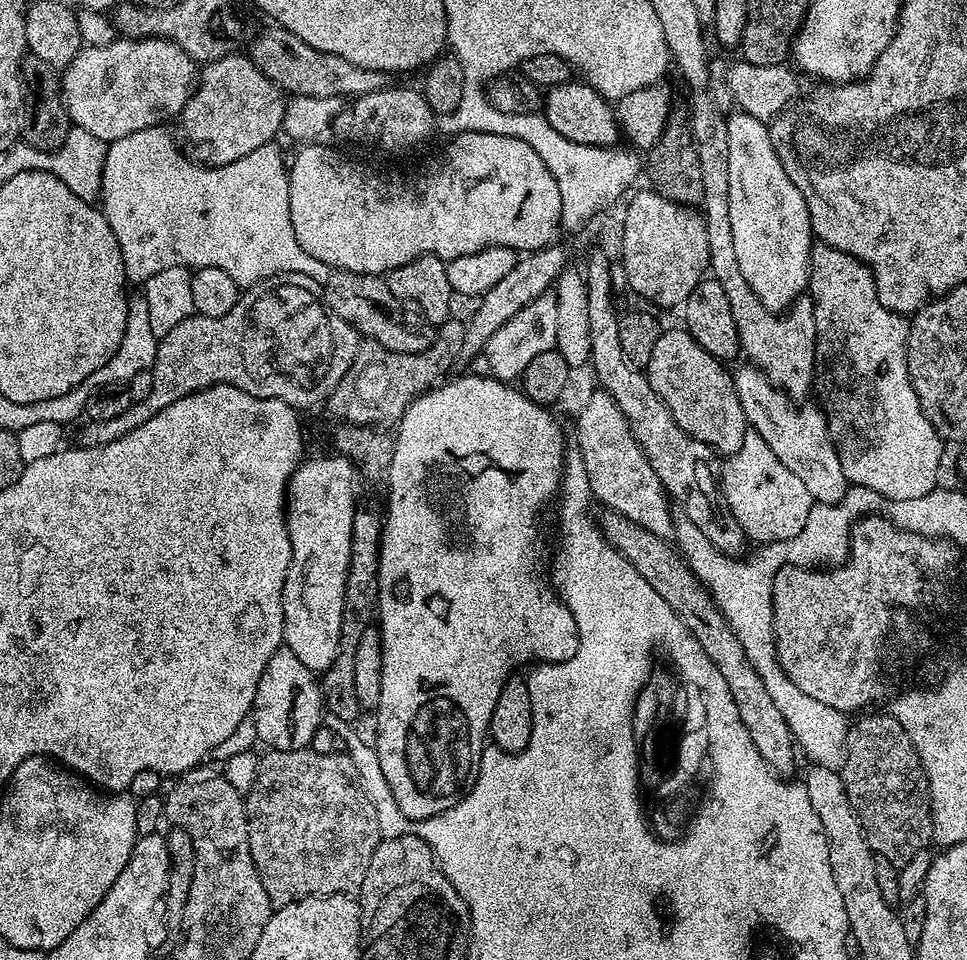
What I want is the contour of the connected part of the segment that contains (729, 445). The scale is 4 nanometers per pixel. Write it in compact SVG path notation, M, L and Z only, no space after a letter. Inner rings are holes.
M676 326L669 330L661 331L658 342L654 342L654 354L650 354L650 362L646 369L646 375L650 386L662 398L662 402L670 410L674 422L686 434L698 438L698 442L706 442L706 446L712 448L713 453L727 458L733 456L742 446L742 438L749 431L746 418L742 414L742 406L738 402L736 388L732 385L732 376L727 372L721 361L713 358L709 352L702 350L698 342L683 327Z

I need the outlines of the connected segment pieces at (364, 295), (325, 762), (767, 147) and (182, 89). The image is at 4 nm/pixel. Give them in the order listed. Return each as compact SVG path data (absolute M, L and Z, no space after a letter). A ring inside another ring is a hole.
M336 270L323 281L322 295L328 309L338 314L338 318L345 320L351 328L355 328L363 339L378 342L391 352L413 351L414 344L408 341L408 324L400 313L401 301L390 294L387 279Z
M311 747L298 750L265 751L260 765L256 768L256 777L252 780L252 789L246 792L247 799L244 809L248 815L248 841L250 842L250 854L254 858L254 866L258 870L258 878L270 898L273 909L286 906L295 900L301 900L307 896L352 896L359 893L362 886L362 878L366 878L366 866L370 866L370 858L374 858L374 850L382 839L378 830L378 818L374 806L366 798L366 794L360 788L356 780L354 762L343 751L340 752L312 752Z
M736 110L733 111L733 113L733 116L729 115L727 117L728 125L726 126L726 134L728 135L728 153L730 154L730 162L728 163L728 185L730 186L730 234L734 234L734 258L738 258L738 270L742 270L742 278L746 278L746 282L750 286L750 290L752 290L758 298L758 302L760 302L766 310L779 314L791 308L792 303L802 295L808 286L808 258L812 253L814 243L810 214L806 210L806 202L802 198L802 194L794 186L794 182L790 182L790 178L786 178L786 170L782 170L782 162L778 158L778 154L774 154L774 146L768 133L769 125L765 123L765 121L754 118L745 112Z
M153 36L148 40L134 40L131 38L117 38L110 42L109 45L90 45L81 47L80 52L68 65L67 83L62 83L62 95L64 97L64 105L68 111L69 121L75 127L86 130L90 134L94 134L94 138L111 142L118 138L126 138L126 134L138 134L138 130L146 130L147 128L158 128L167 125L167 120L175 121L180 115L180 111L186 106L186 102L192 96L192 91L196 88L198 79L198 65L195 60L190 58L190 54L186 54L186 50L182 50L174 42L169 40L158 40Z

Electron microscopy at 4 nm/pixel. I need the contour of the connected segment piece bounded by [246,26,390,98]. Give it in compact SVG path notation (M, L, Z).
M268 26L252 40L246 49L249 60L270 78L289 97L305 96L306 98L355 98L365 96L389 87L389 73L378 70L366 70L362 66L354 66L338 54L326 54L322 50L314 50L314 46L306 46L298 34L290 34L290 30L279 26Z

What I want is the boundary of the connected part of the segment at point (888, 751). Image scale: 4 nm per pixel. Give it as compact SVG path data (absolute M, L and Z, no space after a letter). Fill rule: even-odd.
M891 713L872 714L860 719L847 729L843 754L838 769L851 809L862 826L874 856L886 858L897 866L908 863L927 843L932 840L932 814L928 802L926 781L920 759L917 758L909 735L902 724Z

